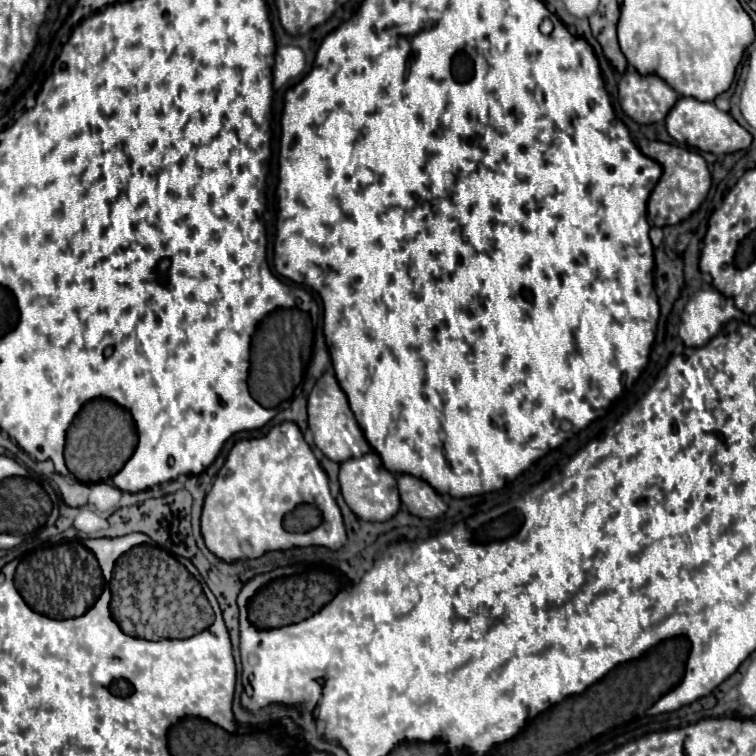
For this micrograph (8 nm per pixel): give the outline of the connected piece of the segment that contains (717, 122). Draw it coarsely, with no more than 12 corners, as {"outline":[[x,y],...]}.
{"outline":[[680,98],[666,116],[684,146],[730,154],[752,136],[714,102]]}

